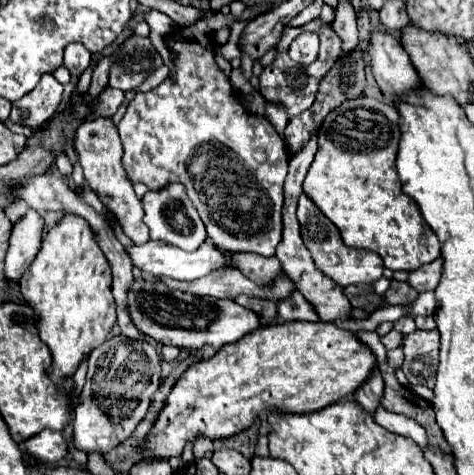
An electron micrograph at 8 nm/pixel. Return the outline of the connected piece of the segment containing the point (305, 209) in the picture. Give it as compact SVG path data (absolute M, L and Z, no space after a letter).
M301 194L299 196L299 206L297 206L297 218L301 224L301 236L303 242L307 246L307 250L313 256L315 266L331 276L331 280L335 280L339 286L349 286L349 284L371 284L375 280L379 280L383 276L383 264L381 264L381 256L377 256L377 252L369 252L369 250L355 250L343 244L341 234L337 230L337 226L323 216L323 212L315 206L313 200L309 200L309 196Z

